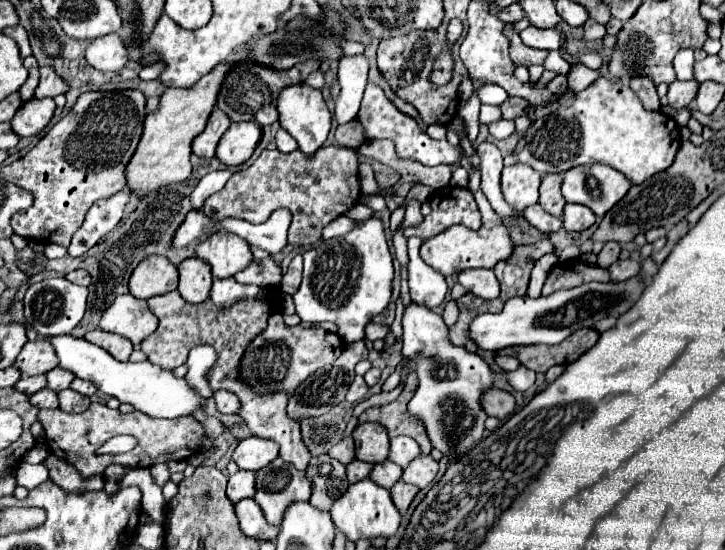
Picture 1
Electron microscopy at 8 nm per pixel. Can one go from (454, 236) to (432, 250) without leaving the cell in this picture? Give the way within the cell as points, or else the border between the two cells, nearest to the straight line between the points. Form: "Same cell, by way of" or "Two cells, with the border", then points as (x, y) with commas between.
Same cell, by way of (450, 254)

